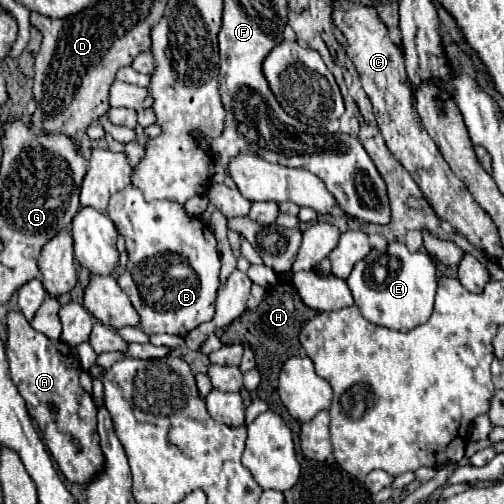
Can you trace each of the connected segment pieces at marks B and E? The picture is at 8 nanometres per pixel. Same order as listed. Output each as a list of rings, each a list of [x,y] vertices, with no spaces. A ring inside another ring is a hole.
[[[128,185],[116,195],[110,197],[108,217],[118,227],[118,233],[126,241],[128,265],[118,275],[120,289],[130,297],[140,321],[138,329],[146,335],[152,333],[170,333],[184,337],[200,323],[206,323],[214,317],[216,309],[216,291],[218,291],[218,273],[220,273],[220,255],[216,249],[214,233],[208,225],[194,215],[188,215],[184,205],[178,201],[144,201],[142,191],[136,185]]]
[[[388,243],[384,255],[370,251],[366,259],[356,263],[348,279],[348,287],[360,313],[370,323],[384,325],[396,331],[410,331],[430,319],[436,285],[438,277],[430,255],[426,251],[410,253],[404,243]]]

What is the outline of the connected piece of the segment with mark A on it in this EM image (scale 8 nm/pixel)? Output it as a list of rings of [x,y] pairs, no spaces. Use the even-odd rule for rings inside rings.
[[[10,311],[6,317],[8,341],[6,357],[10,363],[10,379],[28,405],[30,417],[42,427],[42,439],[58,463],[60,471],[70,483],[88,485],[104,471],[106,459],[96,431],[98,407],[90,393],[80,385],[80,361],[74,349],[62,341],[50,341],[46,335],[34,331],[20,311]]]

